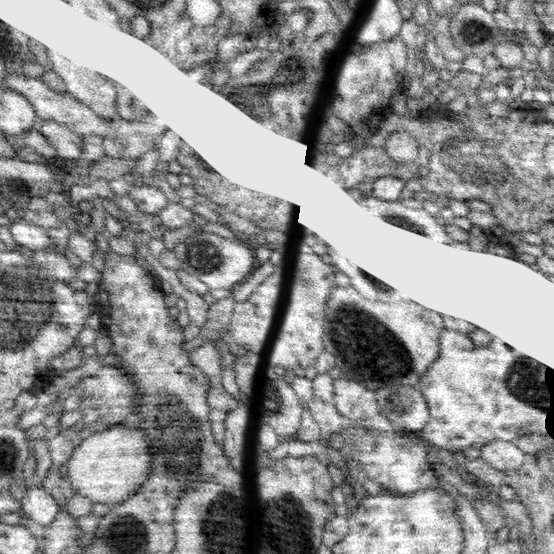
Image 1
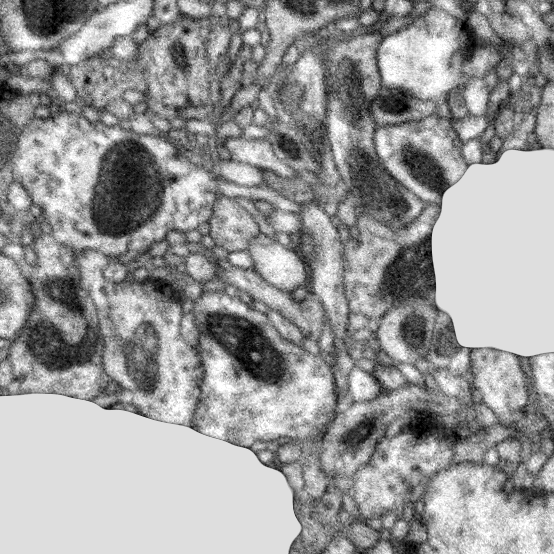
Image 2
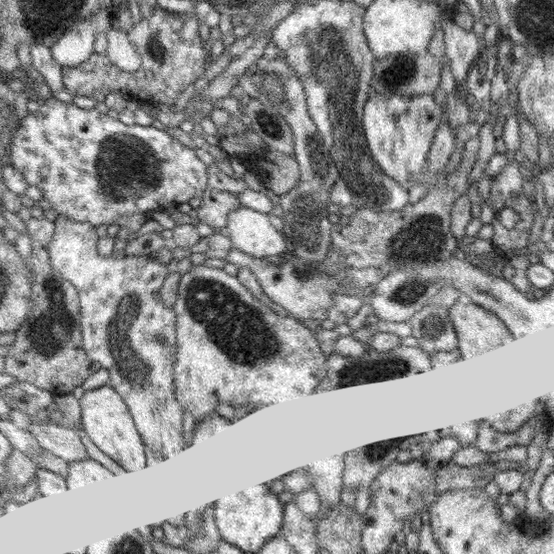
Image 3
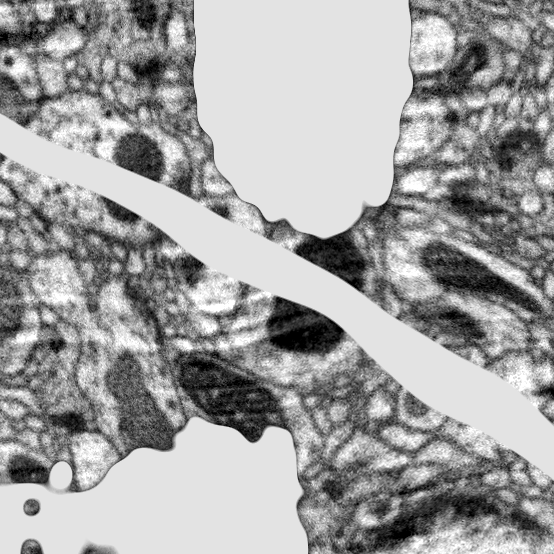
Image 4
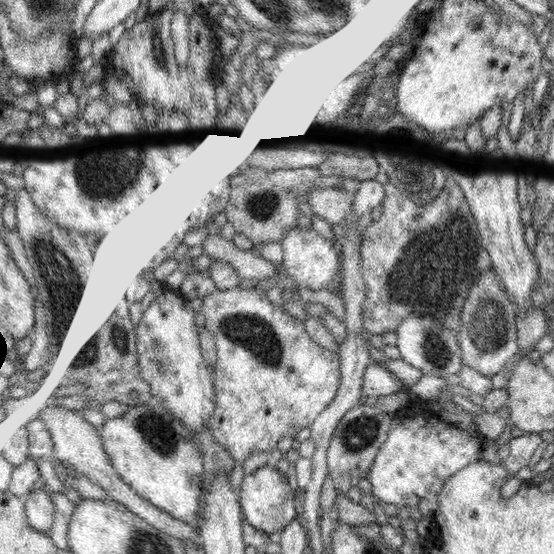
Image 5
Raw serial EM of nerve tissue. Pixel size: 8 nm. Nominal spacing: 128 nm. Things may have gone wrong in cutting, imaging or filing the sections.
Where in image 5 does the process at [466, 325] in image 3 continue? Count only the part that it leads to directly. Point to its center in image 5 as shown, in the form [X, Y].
[534, 403]

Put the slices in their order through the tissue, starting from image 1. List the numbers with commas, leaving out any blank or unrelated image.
1, 4, 3, 2, 5

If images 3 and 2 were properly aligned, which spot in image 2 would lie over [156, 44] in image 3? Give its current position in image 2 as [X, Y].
[169, 42]

